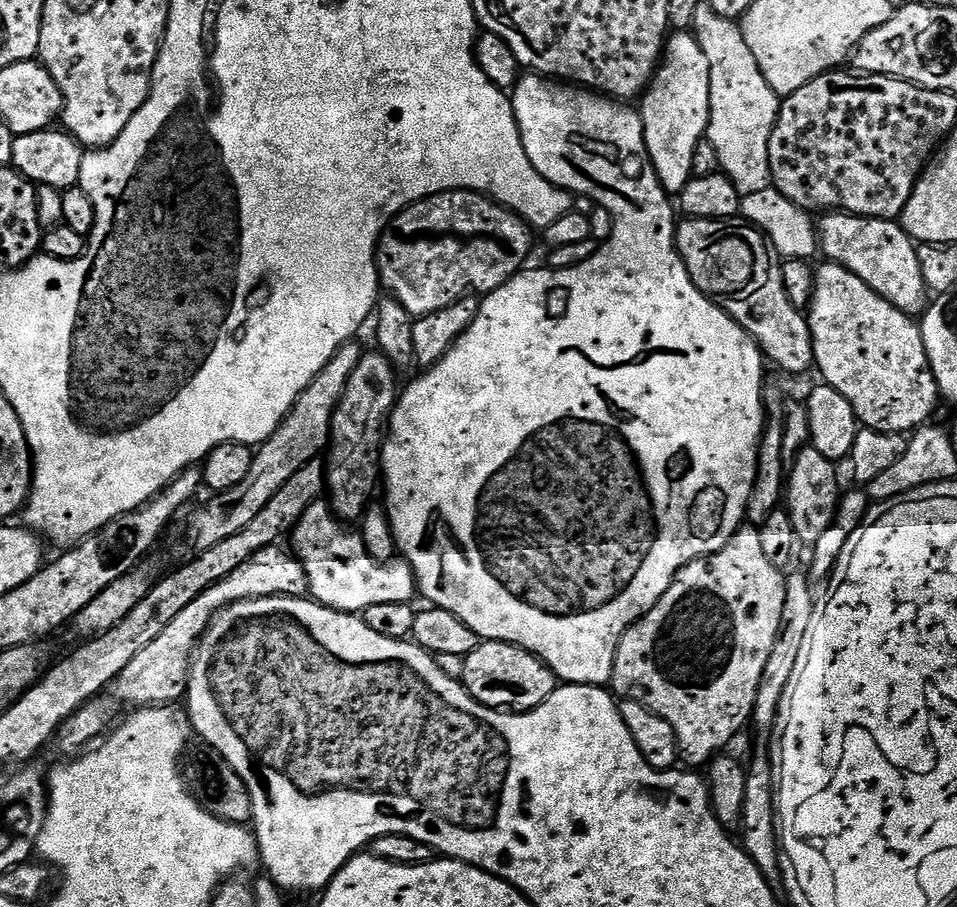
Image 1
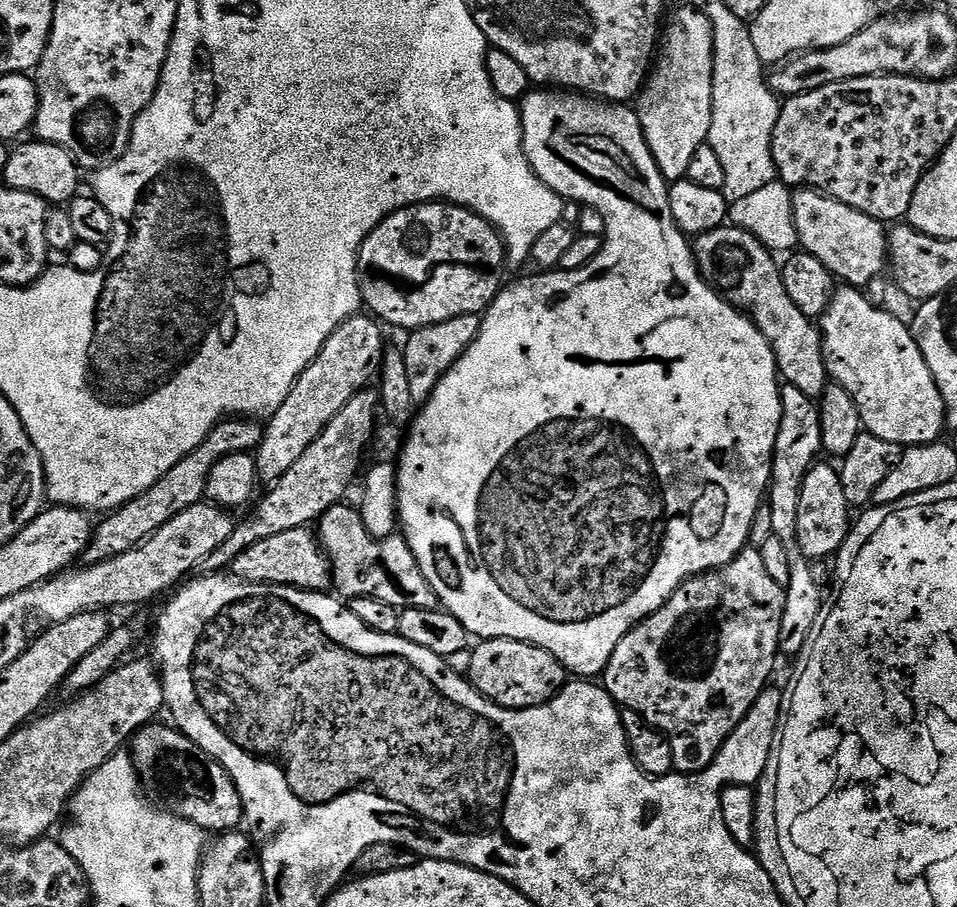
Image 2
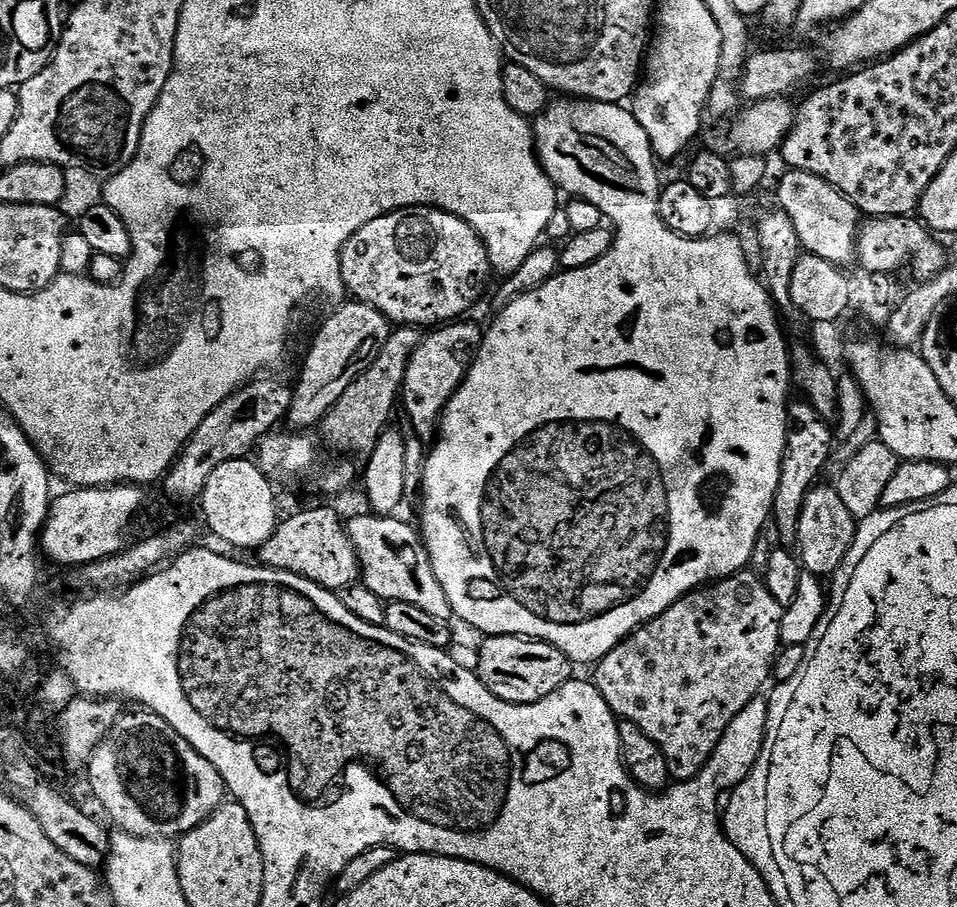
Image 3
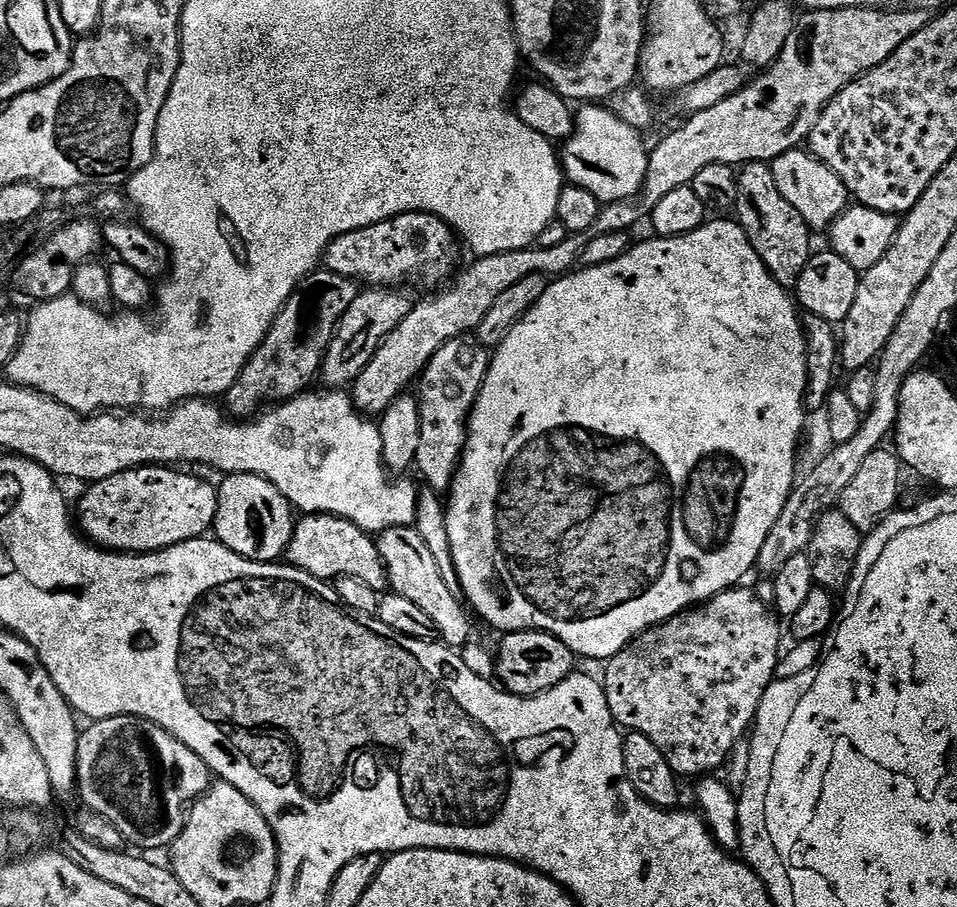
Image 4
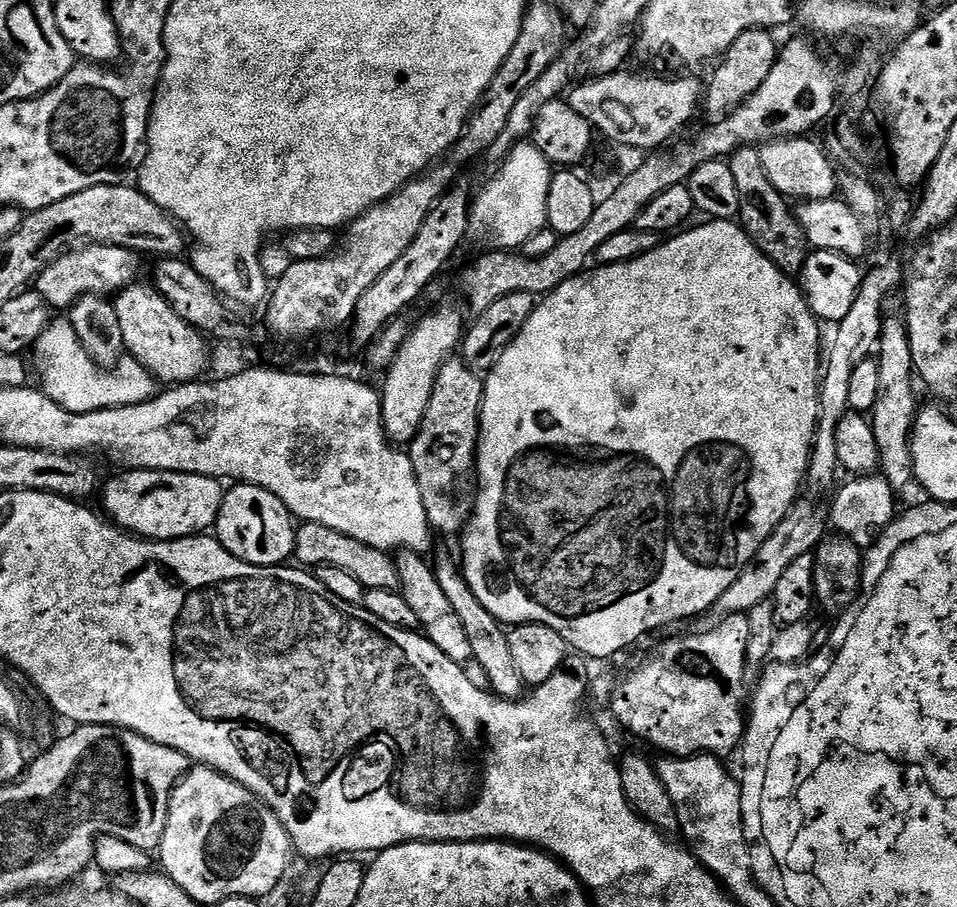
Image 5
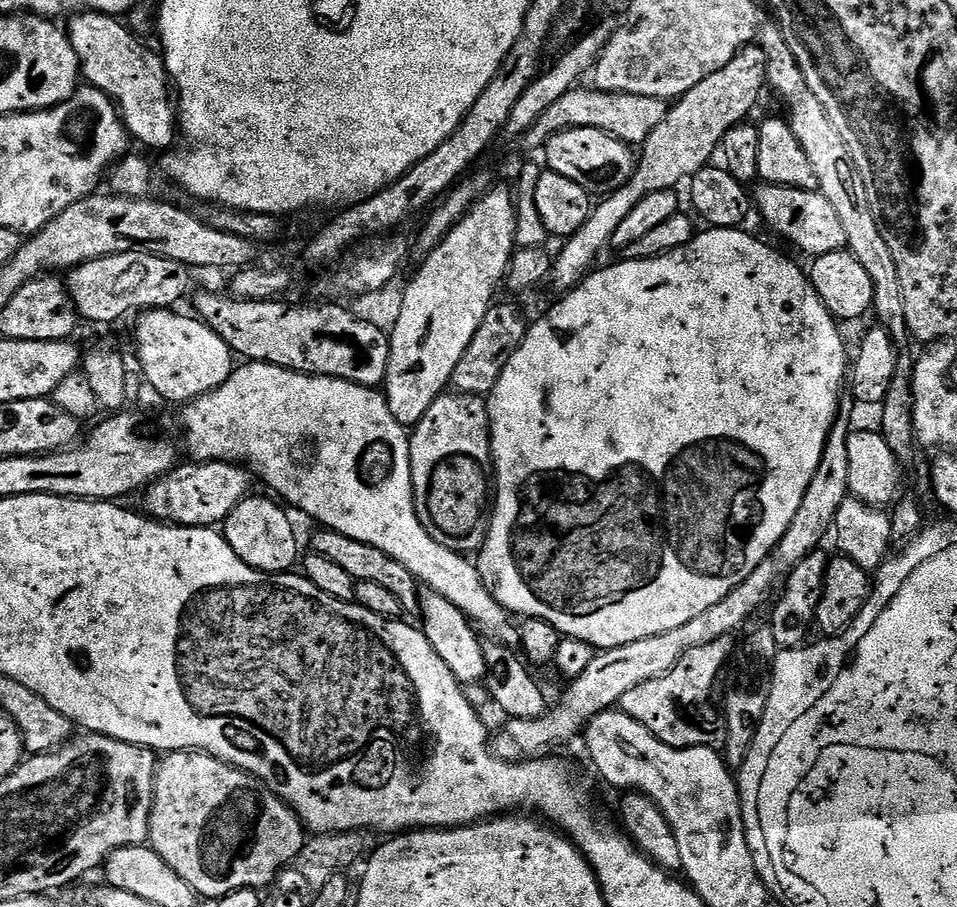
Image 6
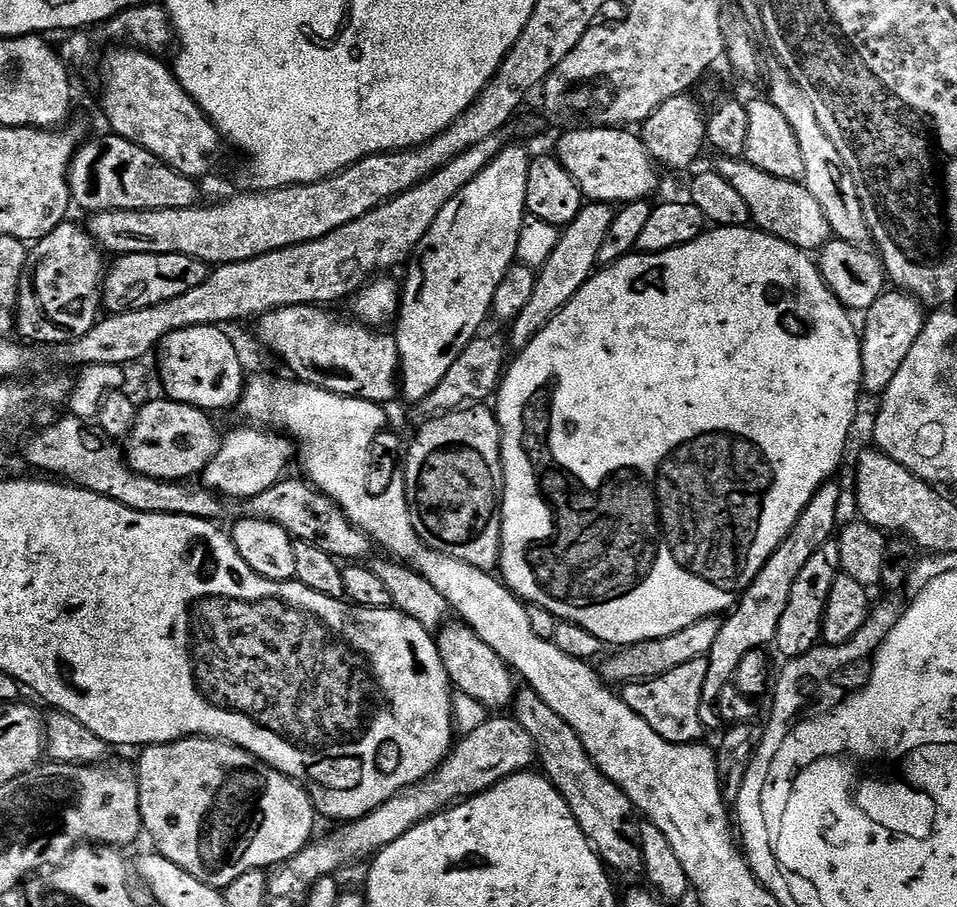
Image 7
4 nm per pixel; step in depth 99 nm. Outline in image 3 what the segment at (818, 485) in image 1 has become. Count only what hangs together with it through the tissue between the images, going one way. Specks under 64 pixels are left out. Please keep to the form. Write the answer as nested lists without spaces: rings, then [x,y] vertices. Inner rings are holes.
[[[812,487],[804,500],[797,528],[798,552],[802,557],[803,571],[821,578],[835,577],[855,541],[857,525],[854,514],[846,510],[846,502],[842,502],[842,494],[838,494],[836,487]]]

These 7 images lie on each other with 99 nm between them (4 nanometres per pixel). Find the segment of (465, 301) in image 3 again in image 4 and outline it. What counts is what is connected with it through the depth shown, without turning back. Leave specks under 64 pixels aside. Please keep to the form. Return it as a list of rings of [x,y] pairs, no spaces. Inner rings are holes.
[[[403,212],[400,216],[392,216],[389,220],[334,238],[324,251],[322,264],[329,272],[344,276],[348,280],[355,280],[364,286],[375,286],[380,290],[400,286],[403,280],[422,282],[430,286],[429,288],[434,288],[447,281],[455,269],[456,244],[458,245],[455,233],[444,220],[428,212]]]

